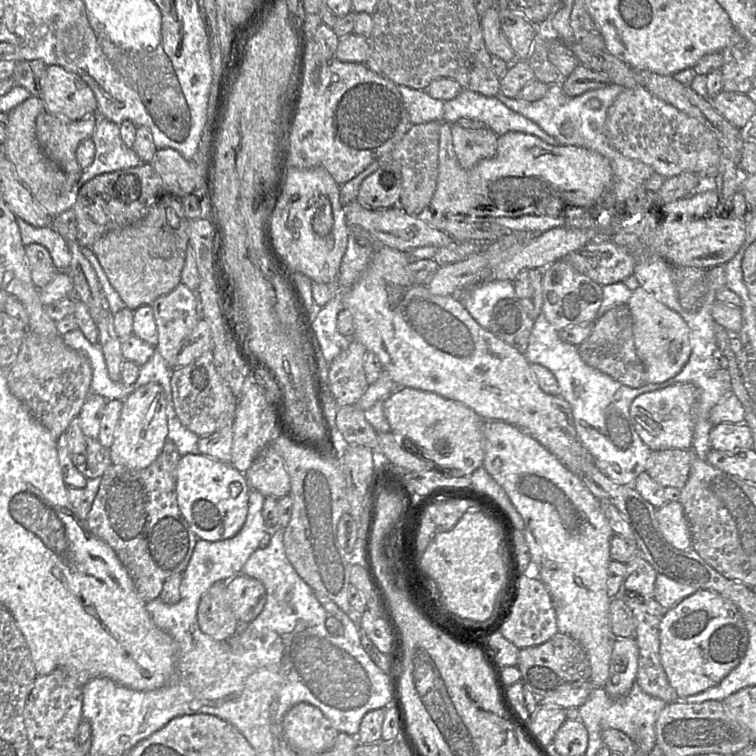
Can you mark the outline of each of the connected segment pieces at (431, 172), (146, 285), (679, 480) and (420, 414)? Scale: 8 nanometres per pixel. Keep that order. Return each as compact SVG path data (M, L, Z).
M431 121L411 125L389 156L401 172L402 189L398 205L413 216L418 216L429 206L436 189L441 123L439 121Z
M162 194L139 222L108 232L91 247L109 282L132 311L151 305L181 282L191 221L185 215L181 198Z
M664 449L650 451L645 472L662 487L682 489L692 462L697 457L693 449Z
M405 387L393 392L383 402L384 414L390 424L391 432L400 439L407 439L417 444L424 458L433 461L440 470L460 470L470 475L484 461L484 420L471 408L436 393Z

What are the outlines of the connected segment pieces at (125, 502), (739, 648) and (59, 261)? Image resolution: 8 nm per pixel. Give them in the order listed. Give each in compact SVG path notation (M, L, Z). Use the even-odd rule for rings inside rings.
M167 439L161 453L144 469L130 469L111 463L102 475L99 490L85 520L89 531L114 550L145 603L159 597L168 577L183 574L198 540L177 502L176 468L180 457L174 442Z
M699 589L669 609L660 623L660 659L679 698L718 685L745 656L749 644L746 622L738 608L720 594Z
M17 218L21 240L24 246L36 243L44 246L52 258L57 271L67 272L70 268L71 253L67 241L51 226L37 228Z

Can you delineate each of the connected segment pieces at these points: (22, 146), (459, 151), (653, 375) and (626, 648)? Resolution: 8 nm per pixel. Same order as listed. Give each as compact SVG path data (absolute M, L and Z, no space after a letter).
M33 96L12 109L8 113L7 134L3 145L5 157L12 163L18 178L35 200L54 218L72 208L80 188L78 181L70 179L42 151L36 137L36 118L42 112L46 112L42 98Z
M452 124L451 130L454 151L462 168L470 169L480 160L496 154L498 135L490 128L472 131Z
M641 286L632 291L627 306L633 319L634 345L644 367L646 384L660 383L674 377L681 371L691 353L686 323L679 314Z
M636 633L631 638L616 639L610 660L609 676L604 685L604 690L610 698L618 700L630 693L638 673L638 658L639 649Z

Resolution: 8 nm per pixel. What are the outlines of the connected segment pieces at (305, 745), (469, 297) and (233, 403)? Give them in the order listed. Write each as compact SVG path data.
M301 702L284 715L282 726L290 745L298 752L321 753L330 749L340 733L314 705Z
M487 280L470 288L460 301L473 319L487 329L494 306L503 299L516 299L512 281Z
M204 352L193 362L173 368L171 388L176 414L181 423L199 437L210 435L235 420L238 398L217 372L213 352Z

